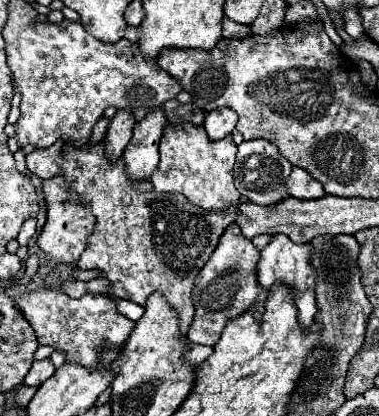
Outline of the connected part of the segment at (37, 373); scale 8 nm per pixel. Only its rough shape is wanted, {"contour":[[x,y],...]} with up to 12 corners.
{"contour":[[49,358],[35,360],[23,386],[41,386],[55,372]]}

